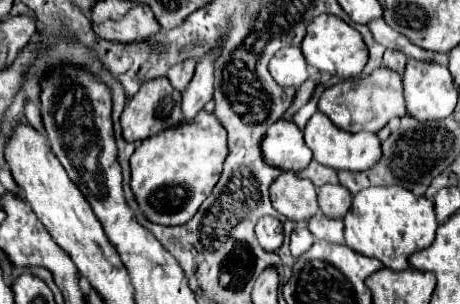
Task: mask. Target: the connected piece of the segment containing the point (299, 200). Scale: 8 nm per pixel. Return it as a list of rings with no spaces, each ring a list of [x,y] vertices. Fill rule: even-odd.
[[[282,172],[270,186],[272,206],[290,220],[308,220],[318,212],[316,188],[294,172]]]

